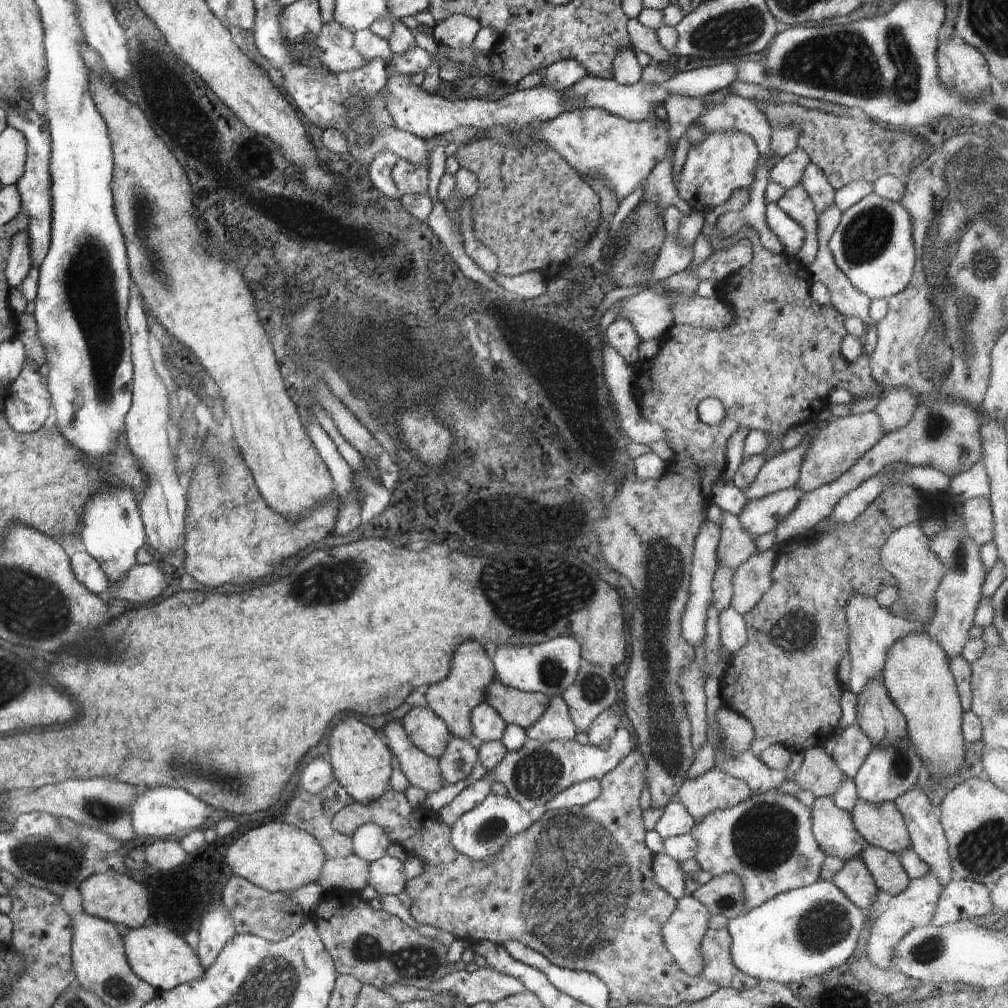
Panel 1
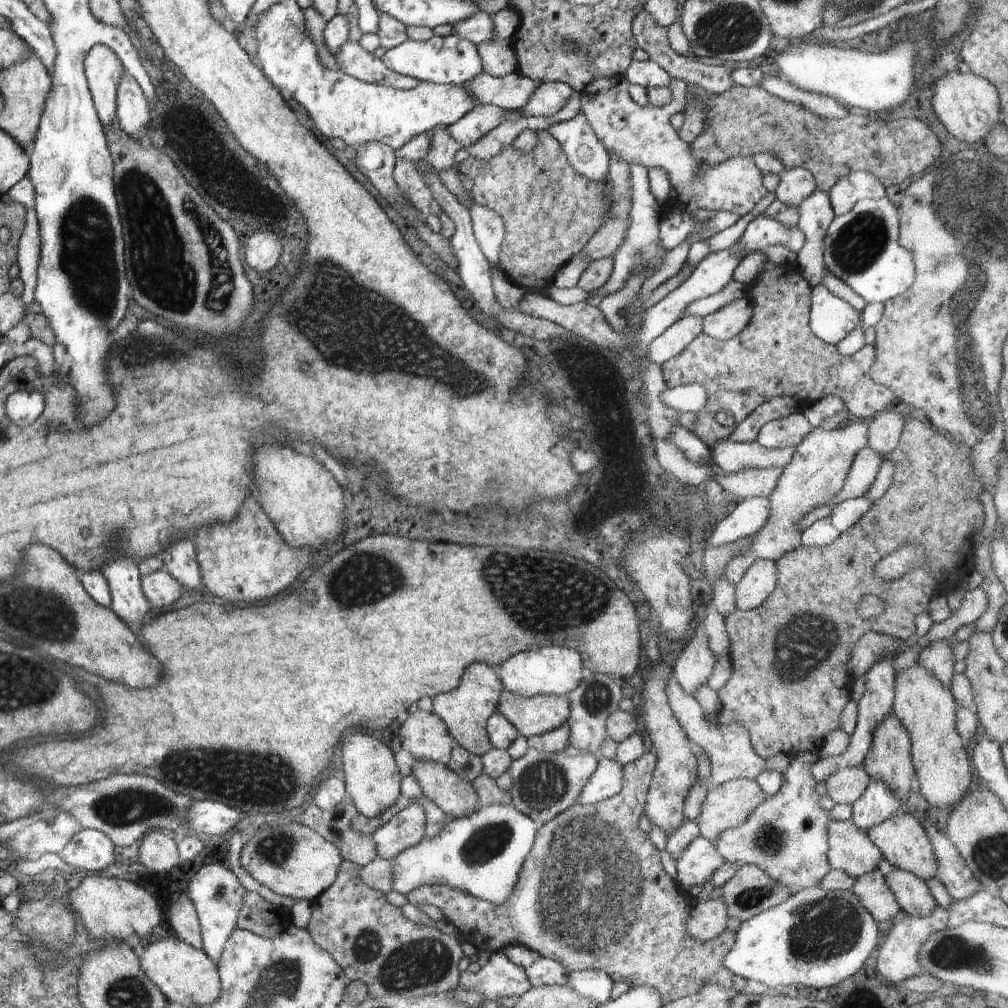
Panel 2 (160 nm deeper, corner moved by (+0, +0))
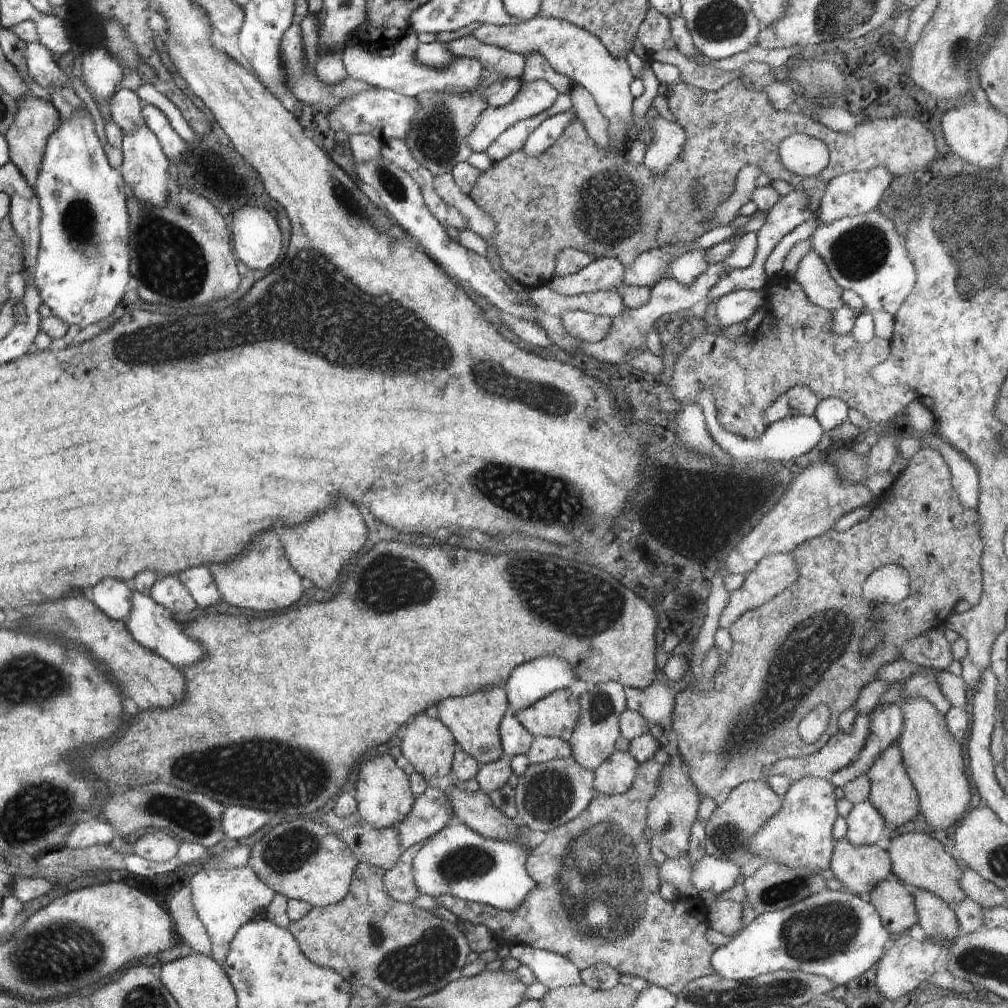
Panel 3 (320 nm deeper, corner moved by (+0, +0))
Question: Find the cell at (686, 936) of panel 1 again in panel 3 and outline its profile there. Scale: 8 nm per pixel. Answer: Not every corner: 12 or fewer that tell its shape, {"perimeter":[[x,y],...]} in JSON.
{"perimeter":[[718,899],[707,907],[710,928],[736,936],[747,911],[740,902]]}

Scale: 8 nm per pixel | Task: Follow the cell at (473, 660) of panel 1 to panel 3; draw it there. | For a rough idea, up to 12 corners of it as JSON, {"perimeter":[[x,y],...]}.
{"perimeter":[[503,687],[440,701],[439,719],[479,766],[504,758]]}

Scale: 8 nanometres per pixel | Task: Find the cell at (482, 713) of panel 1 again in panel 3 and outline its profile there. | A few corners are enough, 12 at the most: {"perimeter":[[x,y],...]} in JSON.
{"perimeter":[[504,715],[506,757],[527,755],[534,737],[514,715]]}

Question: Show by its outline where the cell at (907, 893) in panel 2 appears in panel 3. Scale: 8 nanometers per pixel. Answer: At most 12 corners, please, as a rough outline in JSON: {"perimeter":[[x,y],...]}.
{"perimeter":[[919,889],[913,896],[919,924],[942,946],[962,934],[941,898]]}

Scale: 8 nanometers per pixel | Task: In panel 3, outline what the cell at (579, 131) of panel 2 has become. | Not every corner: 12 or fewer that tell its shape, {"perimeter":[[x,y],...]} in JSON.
{"perimeter":[[569,111],[545,119],[522,150],[539,156],[577,115]]}

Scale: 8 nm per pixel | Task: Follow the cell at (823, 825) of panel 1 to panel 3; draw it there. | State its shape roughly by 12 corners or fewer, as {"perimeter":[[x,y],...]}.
{"perimeter":[[835,843],[829,869],[865,897],[893,872],[878,845]]}

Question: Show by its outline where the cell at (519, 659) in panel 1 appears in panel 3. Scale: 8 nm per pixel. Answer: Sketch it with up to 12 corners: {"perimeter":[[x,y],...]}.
{"perimeter":[[562,657],[518,665],[503,686],[515,715],[578,679]]}

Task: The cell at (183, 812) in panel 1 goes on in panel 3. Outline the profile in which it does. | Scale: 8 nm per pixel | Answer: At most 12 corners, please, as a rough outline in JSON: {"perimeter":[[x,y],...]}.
{"perimeter":[[225,806],[225,839],[235,843],[263,830],[272,814],[262,809]]}

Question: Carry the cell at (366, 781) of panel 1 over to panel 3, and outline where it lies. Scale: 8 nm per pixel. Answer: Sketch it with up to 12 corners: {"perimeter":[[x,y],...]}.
{"perimeter":[[390,755],[361,762],[354,798],[363,825],[388,829],[416,796]]}

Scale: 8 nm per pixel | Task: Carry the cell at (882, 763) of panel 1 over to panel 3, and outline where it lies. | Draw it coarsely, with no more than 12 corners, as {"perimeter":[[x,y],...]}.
{"perimeter":[[868,801],[845,818],[852,846],[876,845],[886,824]]}

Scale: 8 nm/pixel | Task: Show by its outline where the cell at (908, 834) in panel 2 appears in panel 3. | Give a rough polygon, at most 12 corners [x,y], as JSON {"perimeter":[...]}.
{"perimeter":[[925,833],[891,839],[900,880],[946,904],[968,899],[959,861]]}

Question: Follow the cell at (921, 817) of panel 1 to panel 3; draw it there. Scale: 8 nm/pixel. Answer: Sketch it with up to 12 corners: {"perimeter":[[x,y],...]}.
{"perimeter":[[960,862],[959,885],[984,909],[1004,906],[1001,888]]}

